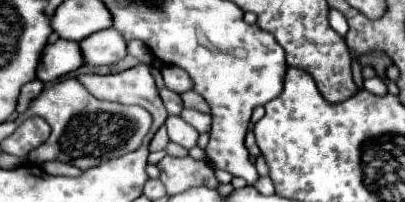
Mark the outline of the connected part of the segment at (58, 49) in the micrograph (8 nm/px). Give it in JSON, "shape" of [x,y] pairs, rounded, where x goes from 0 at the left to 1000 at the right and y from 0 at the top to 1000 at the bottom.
{"shape":[[[138,198],[133,218],[109,228],[99,327],[89,337],[89,356],[94,356],[89,386],[104,396],[109,416],[119,416],[119,406],[133,406],[133,396],[183,356],[202,317],[207,317],[207,297],[198,267],[198,228],[188,208]]]}

